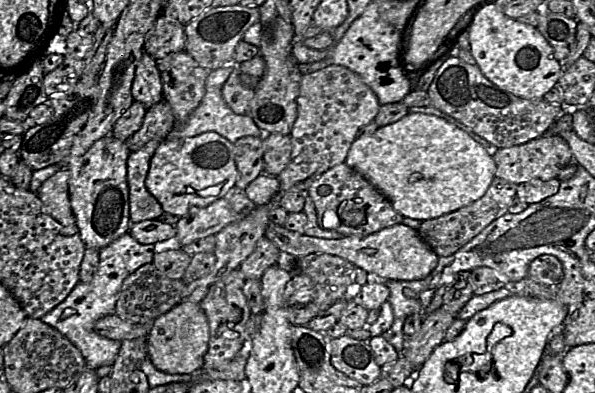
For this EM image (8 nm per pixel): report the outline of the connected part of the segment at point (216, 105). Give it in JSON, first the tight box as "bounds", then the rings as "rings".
{"bounds":[167,61,266,143],"rings":[[[226,61],[222,67],[209,71],[205,80],[205,94],[196,107],[190,114],[185,123],[177,125],[169,133],[167,139],[180,139],[190,138],[200,135],[205,132],[216,132],[228,139],[230,142],[235,143],[238,139],[245,136],[261,137],[266,135],[254,122],[249,115],[239,115],[234,113],[225,103],[222,97],[222,86],[234,69],[235,61]]]}

